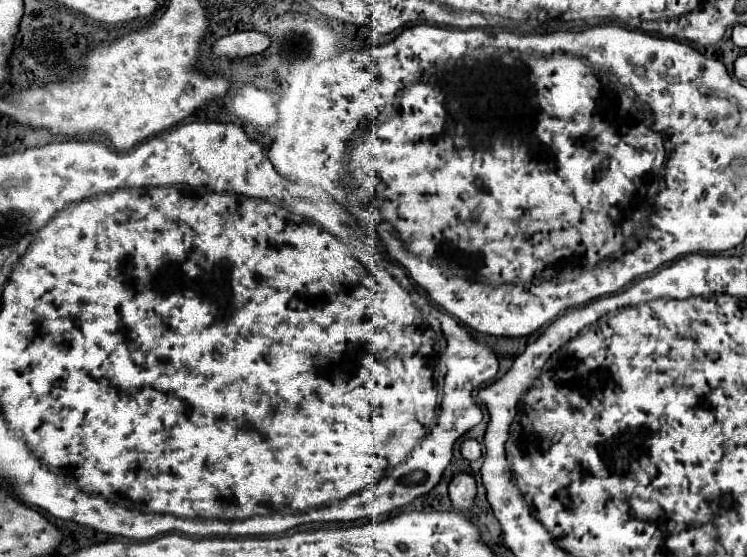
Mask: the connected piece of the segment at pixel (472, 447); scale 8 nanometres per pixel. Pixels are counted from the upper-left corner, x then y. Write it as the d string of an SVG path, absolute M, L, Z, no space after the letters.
M473 438L463 440L463 442L461 442L461 454L463 454L463 458L467 458L467 460L477 460L477 458L481 456L481 446L479 446L479 442L473 440Z

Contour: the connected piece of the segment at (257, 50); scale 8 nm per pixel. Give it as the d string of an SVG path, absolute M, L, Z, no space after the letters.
M251 30L251 32L235 32L229 34L221 40L215 42L213 52L217 56L251 56L251 54L261 54L263 50L267 50L271 44L271 38L263 32Z

